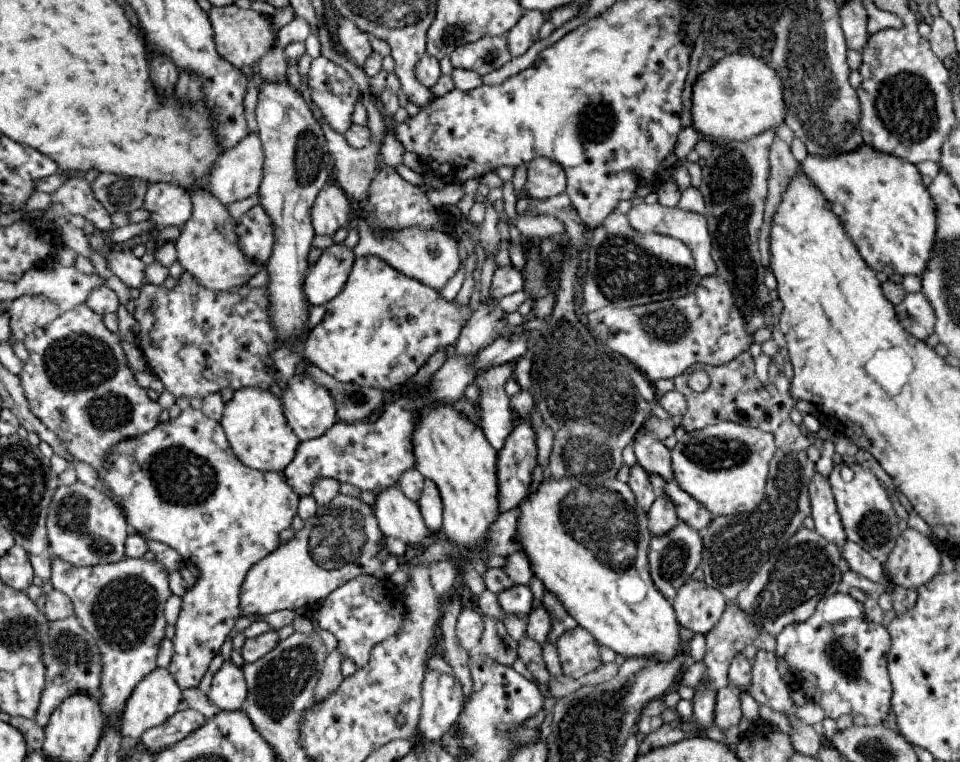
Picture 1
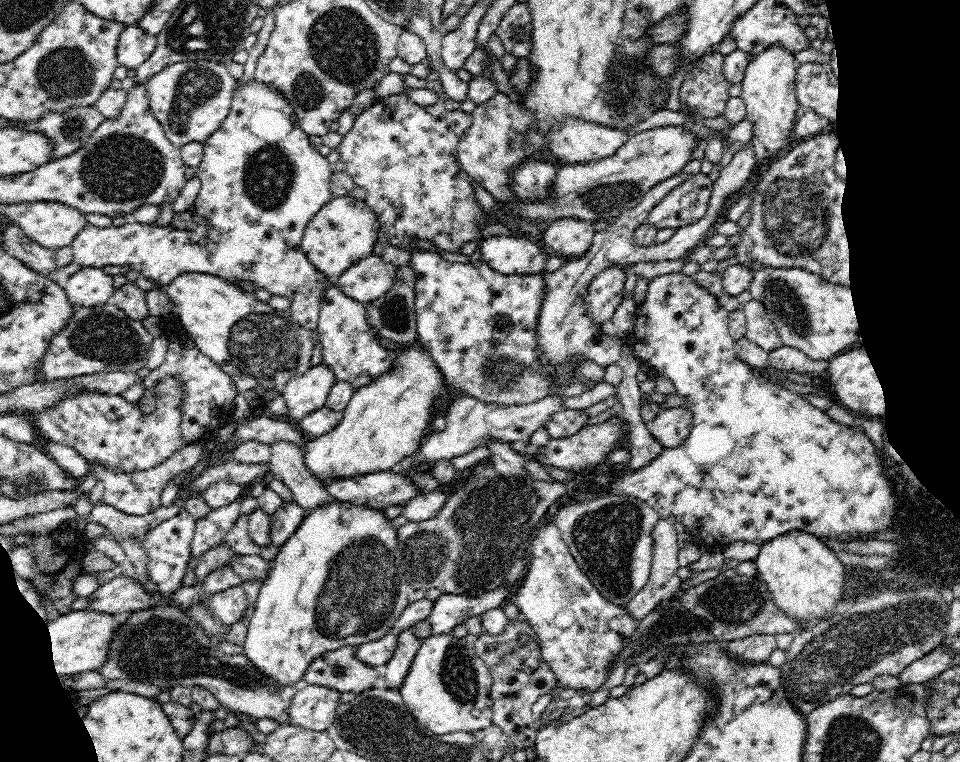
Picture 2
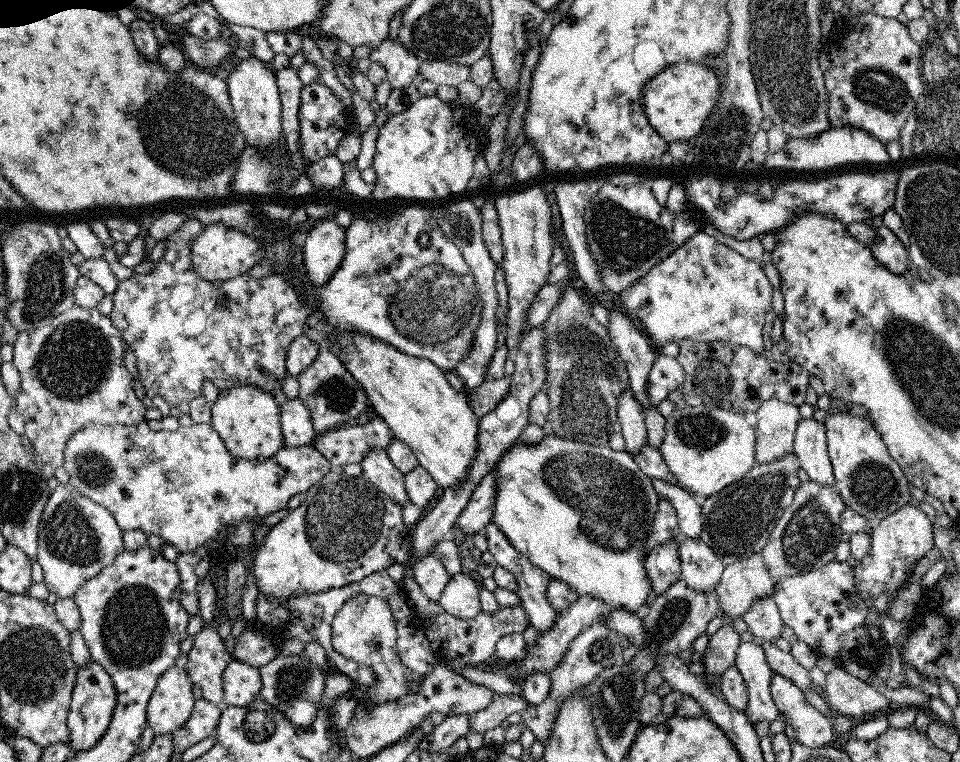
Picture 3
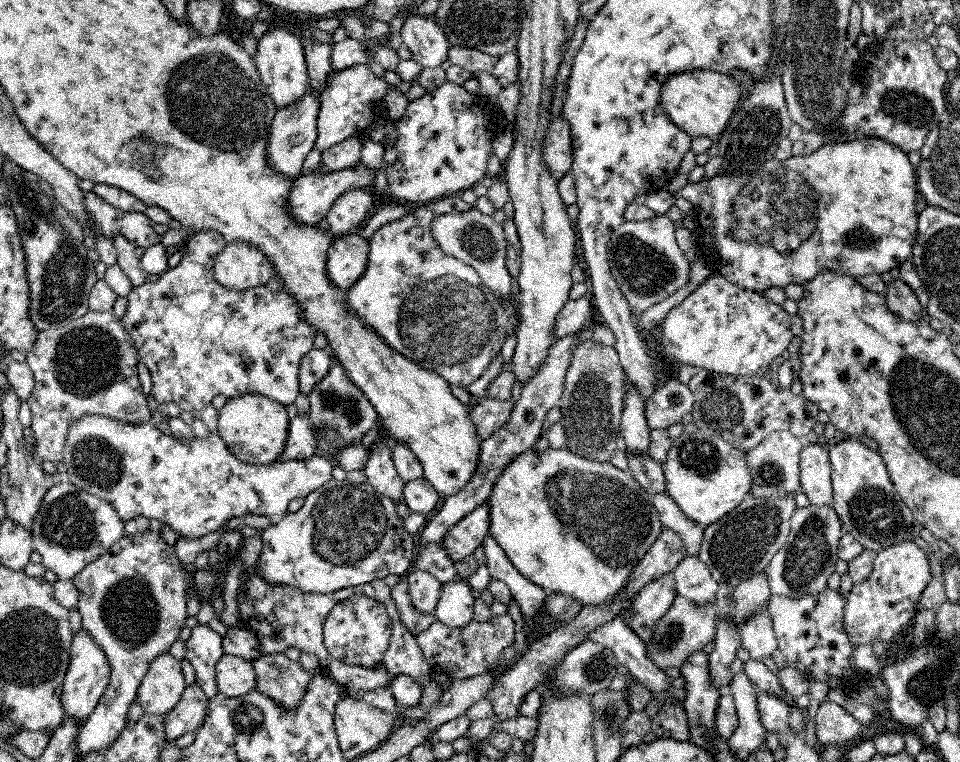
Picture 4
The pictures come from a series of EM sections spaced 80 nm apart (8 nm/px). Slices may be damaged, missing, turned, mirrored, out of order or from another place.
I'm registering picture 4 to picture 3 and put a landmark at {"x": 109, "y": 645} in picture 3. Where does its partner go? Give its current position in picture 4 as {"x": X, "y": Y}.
{"x": 103, "y": 630}

